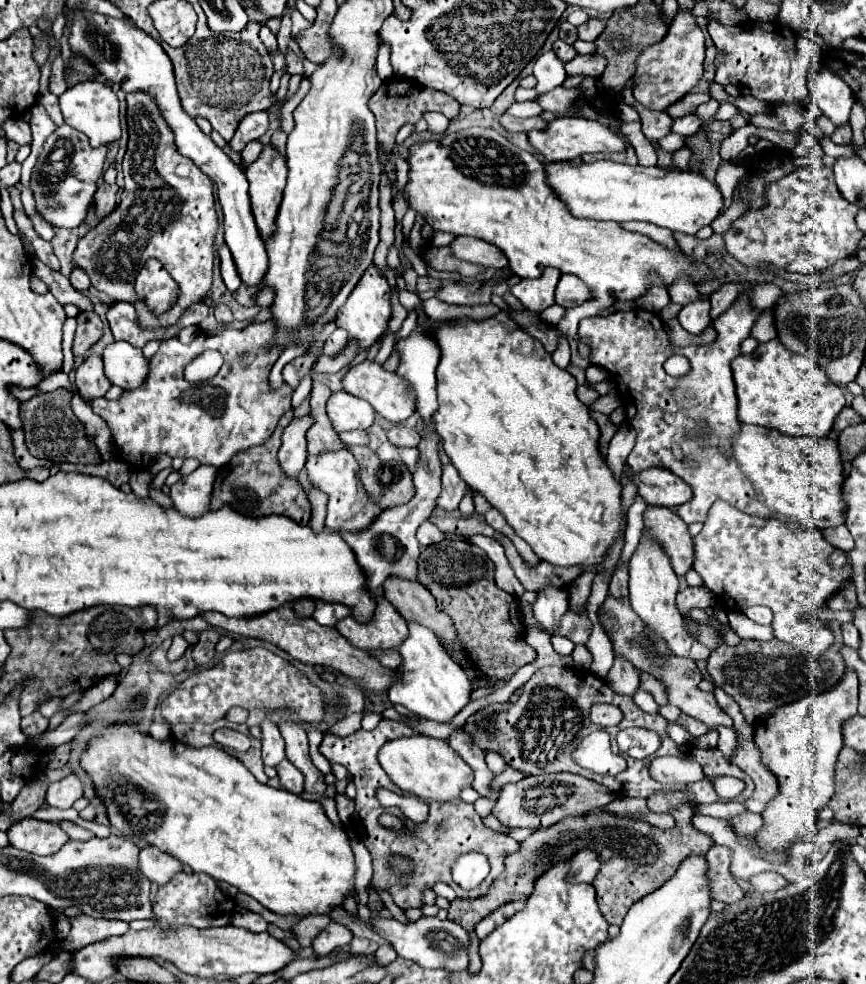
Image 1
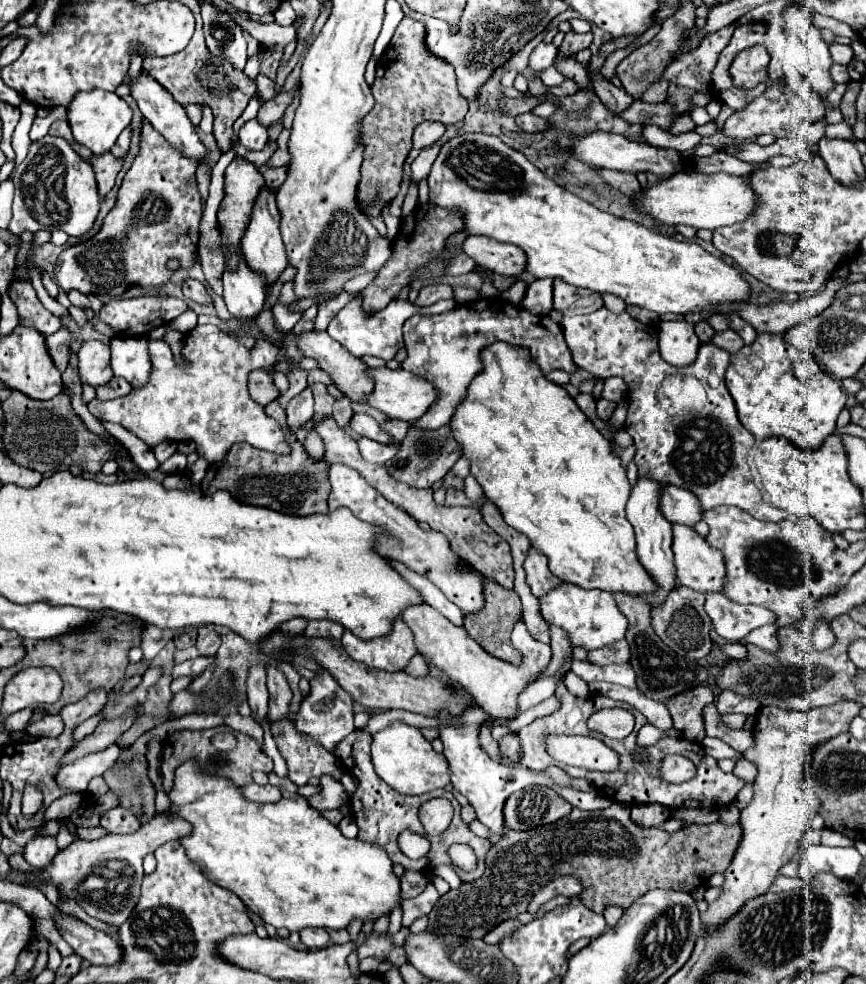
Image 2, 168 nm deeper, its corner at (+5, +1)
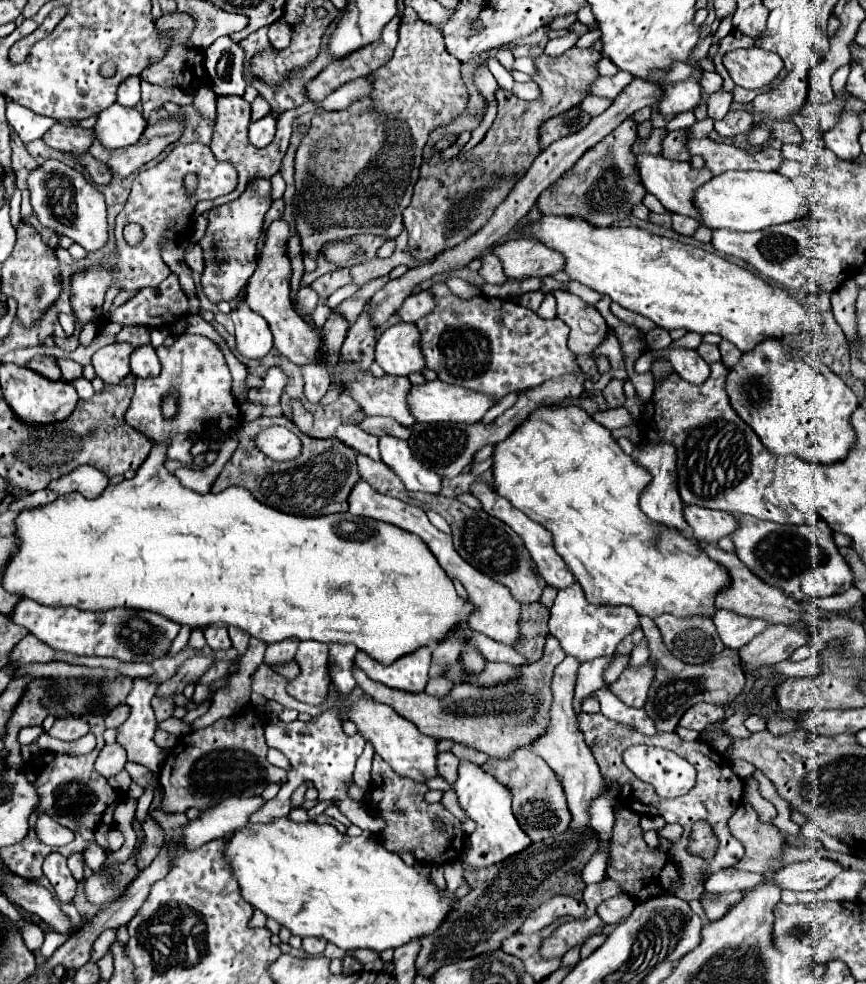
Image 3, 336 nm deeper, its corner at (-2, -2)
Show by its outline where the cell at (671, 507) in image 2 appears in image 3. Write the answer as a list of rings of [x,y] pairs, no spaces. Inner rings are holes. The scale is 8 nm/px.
[[[685,506],[685,520],[693,528],[693,538],[709,544],[719,542],[723,536],[731,536],[739,526],[733,514],[699,506]]]

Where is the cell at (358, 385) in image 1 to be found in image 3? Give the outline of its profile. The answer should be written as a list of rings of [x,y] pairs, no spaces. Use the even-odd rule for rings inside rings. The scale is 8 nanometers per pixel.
[[[433,380],[433,382],[425,382],[421,386],[413,386],[411,394],[409,394],[409,406],[413,416],[419,422],[461,422],[461,424],[469,424],[469,422],[479,422],[485,412],[489,408],[493,408],[497,404],[497,400],[489,394],[479,394],[475,390],[467,390],[463,386],[455,386],[455,384],[445,384],[441,380]]]

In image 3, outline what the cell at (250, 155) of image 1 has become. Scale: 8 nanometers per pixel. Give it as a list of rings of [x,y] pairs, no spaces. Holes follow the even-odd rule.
[[[267,114],[265,118],[251,122],[249,126],[249,140],[257,148],[265,148],[273,140],[273,130],[275,130],[275,118]]]

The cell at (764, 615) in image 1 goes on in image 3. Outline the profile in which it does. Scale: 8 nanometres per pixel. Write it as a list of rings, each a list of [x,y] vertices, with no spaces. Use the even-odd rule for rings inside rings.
[[[719,610],[719,614],[715,614],[713,622],[717,626],[721,642],[725,644],[725,648],[731,648],[731,650],[739,650],[755,634],[759,634],[761,630],[765,630],[765,626],[769,626],[769,624],[765,624],[765,620],[739,616],[731,610]]]

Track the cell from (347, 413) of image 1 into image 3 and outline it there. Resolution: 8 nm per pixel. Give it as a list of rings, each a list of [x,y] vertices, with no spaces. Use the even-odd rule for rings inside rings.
[[[379,438],[379,448],[381,448],[381,460],[401,478],[407,490],[431,492],[431,494],[441,492],[441,476],[425,468],[419,460],[415,460],[405,440]]]

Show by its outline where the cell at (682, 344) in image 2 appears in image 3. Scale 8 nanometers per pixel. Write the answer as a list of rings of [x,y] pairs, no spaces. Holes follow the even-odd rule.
[[[675,348],[675,350],[661,350],[659,354],[667,356],[669,362],[673,362],[675,372],[689,384],[701,386],[709,378],[709,374],[711,374],[709,364],[697,354],[697,350]]]

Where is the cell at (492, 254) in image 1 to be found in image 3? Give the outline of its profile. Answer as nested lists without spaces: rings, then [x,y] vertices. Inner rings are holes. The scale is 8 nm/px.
[[[537,238],[511,240],[507,244],[493,248],[493,252],[499,256],[505,274],[517,280],[533,276],[553,276],[565,268],[565,256],[545,246]]]

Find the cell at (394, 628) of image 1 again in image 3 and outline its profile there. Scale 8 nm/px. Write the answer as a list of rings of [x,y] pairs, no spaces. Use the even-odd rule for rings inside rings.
[[[417,650],[417,654],[409,654],[393,662],[393,666],[381,666],[367,658],[367,654],[357,654],[355,664],[375,682],[381,682],[389,688],[403,692],[423,692],[427,686],[427,672],[431,662],[431,650]]]

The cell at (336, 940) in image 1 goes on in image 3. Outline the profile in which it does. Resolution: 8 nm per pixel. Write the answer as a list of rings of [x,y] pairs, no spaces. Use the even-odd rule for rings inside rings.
[[[305,938],[303,940],[303,950],[309,956],[319,956],[325,950],[325,946],[327,946],[327,942],[323,938]]]

